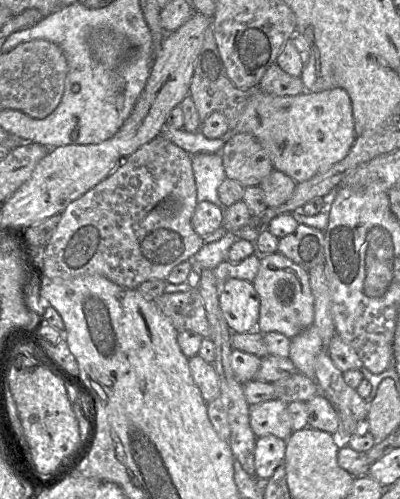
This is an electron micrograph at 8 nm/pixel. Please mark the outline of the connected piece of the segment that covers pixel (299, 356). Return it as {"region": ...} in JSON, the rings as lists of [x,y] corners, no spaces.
{"region":[[[311,326],[291,339],[289,359],[300,373],[315,380],[315,361],[323,349],[326,346],[316,329]]]}

